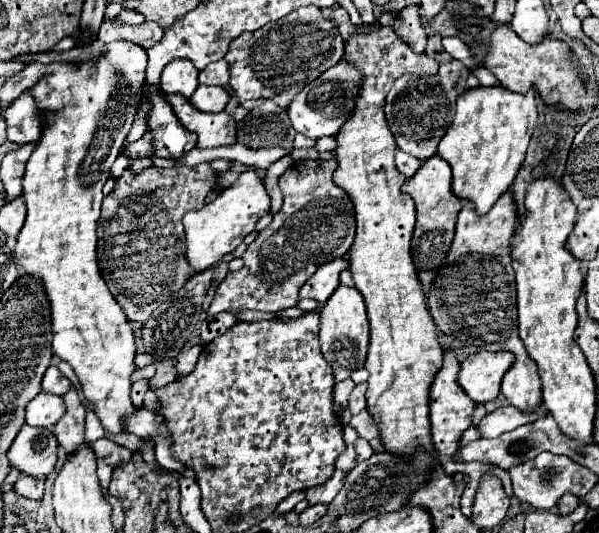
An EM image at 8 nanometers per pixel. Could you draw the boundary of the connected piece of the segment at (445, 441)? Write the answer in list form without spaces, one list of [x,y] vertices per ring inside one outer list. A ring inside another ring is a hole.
[[[446,350],[446,356],[444,356],[444,366],[442,370],[436,374],[434,382],[432,382],[432,390],[430,390],[430,422],[432,422],[432,440],[434,440],[434,446],[440,454],[440,460],[442,460],[442,468],[446,474],[468,474],[470,476],[470,482],[464,490],[464,496],[462,496],[462,512],[466,516],[470,516],[472,512],[472,502],[474,502],[474,492],[478,488],[478,482],[482,478],[482,474],[486,474],[488,470],[484,468],[484,464],[458,464],[458,460],[454,460],[454,452],[460,450],[458,442],[462,438],[462,432],[468,430],[472,426],[472,414],[474,414],[474,402],[466,396],[466,392],[458,386],[456,382],[456,376],[460,372],[460,364],[456,360],[456,354],[452,350]]]

